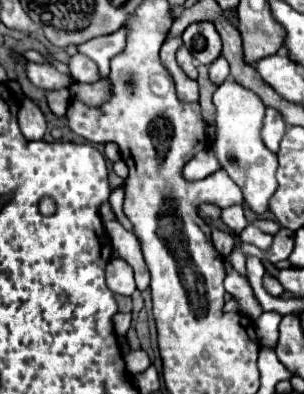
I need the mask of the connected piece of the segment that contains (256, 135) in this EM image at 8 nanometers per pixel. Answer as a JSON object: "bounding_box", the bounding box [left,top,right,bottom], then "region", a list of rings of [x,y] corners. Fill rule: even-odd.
{"bounding_box":[213,82,277,216],"region":[[[223,82],[213,94],[213,104],[217,108],[217,138],[213,142],[213,150],[221,160],[221,166],[229,174],[229,178],[241,188],[243,204],[249,206],[257,216],[263,216],[269,210],[269,200],[277,190],[277,156],[261,144],[261,124],[265,116],[265,104],[255,92],[249,92],[237,82]]]}

